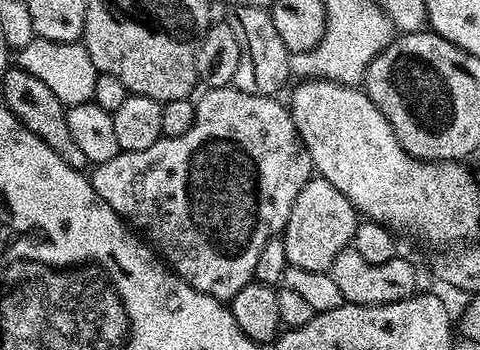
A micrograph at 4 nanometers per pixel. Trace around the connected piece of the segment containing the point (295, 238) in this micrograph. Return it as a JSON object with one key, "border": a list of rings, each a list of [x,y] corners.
{"border":[[[311,177],[304,189],[300,189],[300,197],[296,197],[292,213],[288,213],[286,229],[280,236],[289,266],[329,271],[332,261],[336,261],[336,253],[353,244],[359,222],[358,212],[336,185],[321,177]]]}

